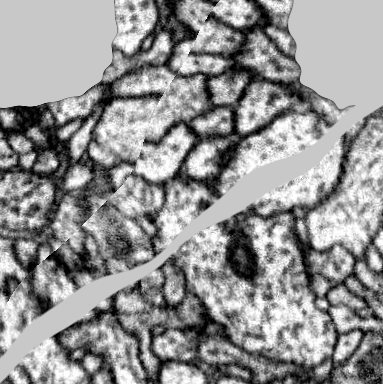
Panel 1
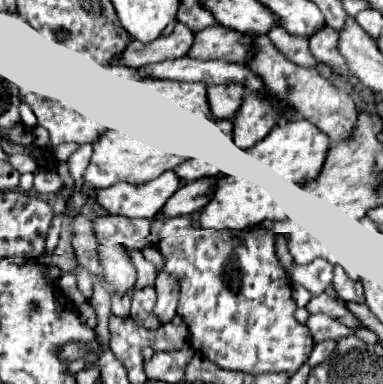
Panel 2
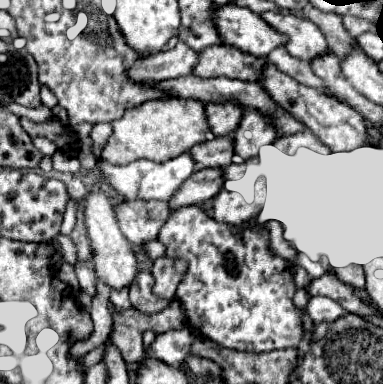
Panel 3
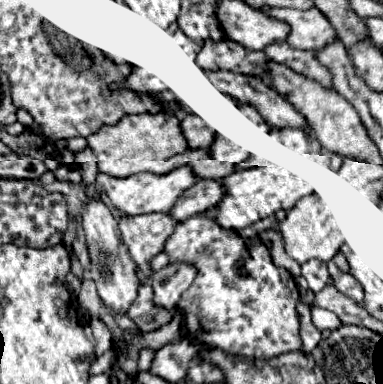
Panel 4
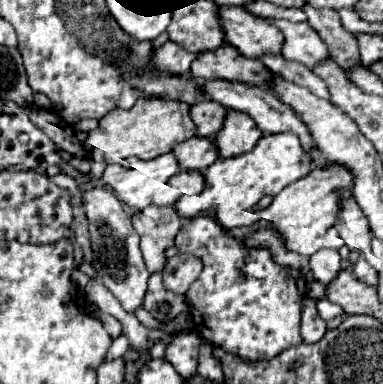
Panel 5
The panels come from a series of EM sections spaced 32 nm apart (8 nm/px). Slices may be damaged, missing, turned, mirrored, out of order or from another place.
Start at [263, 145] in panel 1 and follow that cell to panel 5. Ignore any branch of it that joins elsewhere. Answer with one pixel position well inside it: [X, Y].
[234, 185]

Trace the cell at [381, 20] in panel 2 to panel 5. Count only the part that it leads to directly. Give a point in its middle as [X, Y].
[374, 49]

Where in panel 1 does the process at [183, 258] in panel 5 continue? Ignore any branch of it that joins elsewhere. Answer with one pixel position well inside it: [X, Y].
[175, 284]

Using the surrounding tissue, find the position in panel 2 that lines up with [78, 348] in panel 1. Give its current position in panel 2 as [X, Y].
[70, 365]

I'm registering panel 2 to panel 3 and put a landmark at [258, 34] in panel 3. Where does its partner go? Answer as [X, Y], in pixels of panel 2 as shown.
[258, 15]

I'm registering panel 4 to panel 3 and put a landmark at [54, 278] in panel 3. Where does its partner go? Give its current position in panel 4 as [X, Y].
[59, 285]

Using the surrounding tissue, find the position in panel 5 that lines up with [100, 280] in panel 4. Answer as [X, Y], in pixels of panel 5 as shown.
[109, 271]

